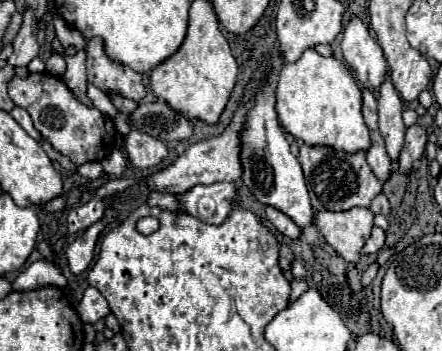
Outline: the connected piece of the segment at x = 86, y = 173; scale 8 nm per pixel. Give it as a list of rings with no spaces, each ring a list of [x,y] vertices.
[[[86,162],[77,168],[77,172],[87,180],[97,180],[101,176],[100,162]]]

